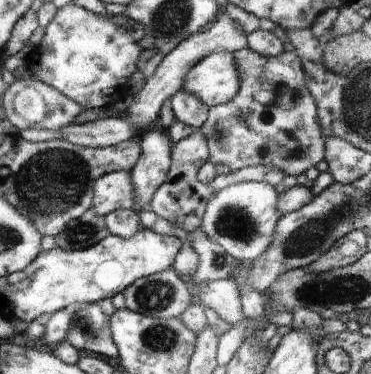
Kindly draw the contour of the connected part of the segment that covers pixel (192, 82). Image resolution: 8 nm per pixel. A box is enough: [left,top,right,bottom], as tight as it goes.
[182,52,240,107]

